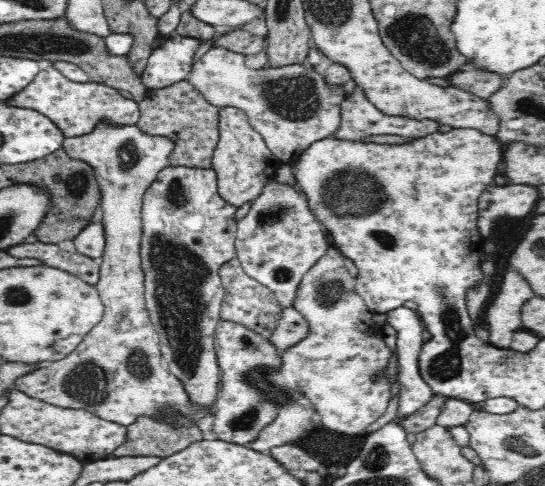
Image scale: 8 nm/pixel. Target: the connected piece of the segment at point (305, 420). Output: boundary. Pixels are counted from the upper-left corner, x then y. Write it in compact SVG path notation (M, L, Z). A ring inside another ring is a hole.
M301 398L289 400L287 405L279 408L273 423L261 429L261 435L257 435L257 439L251 443L253 450L272 457L272 447L294 444L316 431L320 422L313 407L306 409Z

